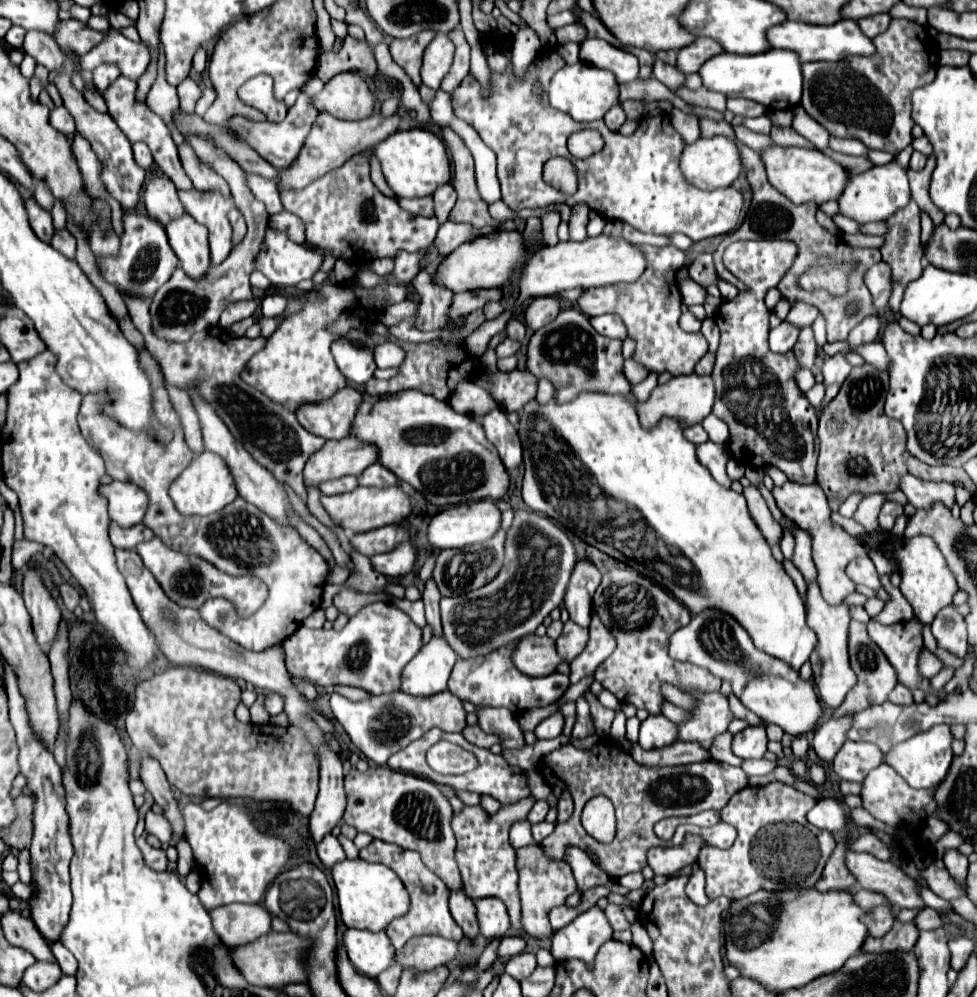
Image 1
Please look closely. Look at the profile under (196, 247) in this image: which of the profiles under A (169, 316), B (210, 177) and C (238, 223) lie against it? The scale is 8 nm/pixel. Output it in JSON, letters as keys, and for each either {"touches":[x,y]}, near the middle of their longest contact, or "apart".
{"A":{"touches":[190,275]},"B":"apart","C":"apart"}

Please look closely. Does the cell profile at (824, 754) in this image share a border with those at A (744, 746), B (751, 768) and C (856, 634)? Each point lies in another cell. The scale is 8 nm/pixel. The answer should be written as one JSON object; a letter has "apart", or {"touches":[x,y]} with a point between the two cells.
{"A":"apart","B":"apart","C":{"touches":[842,717]}}

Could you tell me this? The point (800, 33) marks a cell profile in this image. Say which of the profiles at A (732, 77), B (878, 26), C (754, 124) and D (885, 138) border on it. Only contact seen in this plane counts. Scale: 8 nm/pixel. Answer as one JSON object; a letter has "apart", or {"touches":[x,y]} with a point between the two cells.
{"A":{"touches":[791,51]},"B":{"touches":[863,31]},"C":"apart","D":{"touches":[845,57]}}

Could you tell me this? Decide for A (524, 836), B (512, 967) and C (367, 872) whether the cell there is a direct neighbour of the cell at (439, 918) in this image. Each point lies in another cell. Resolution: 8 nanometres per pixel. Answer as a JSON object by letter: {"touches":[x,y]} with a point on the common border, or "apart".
{"A":"apart","B":"apart","C":{"touches":[399,879]}}

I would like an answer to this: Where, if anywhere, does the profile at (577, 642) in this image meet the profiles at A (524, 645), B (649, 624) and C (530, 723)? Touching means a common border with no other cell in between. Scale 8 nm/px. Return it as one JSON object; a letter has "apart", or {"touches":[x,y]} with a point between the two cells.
{"A":{"touches":[557,651]},"B":"apart","C":"apart"}

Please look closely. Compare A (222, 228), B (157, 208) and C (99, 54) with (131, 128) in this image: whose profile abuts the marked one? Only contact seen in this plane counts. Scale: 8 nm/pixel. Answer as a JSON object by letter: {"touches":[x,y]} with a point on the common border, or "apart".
{"A":{"touches":[185,190]},"B":{"touches":[169,179]},"C":{"touches":[128,77]}}

